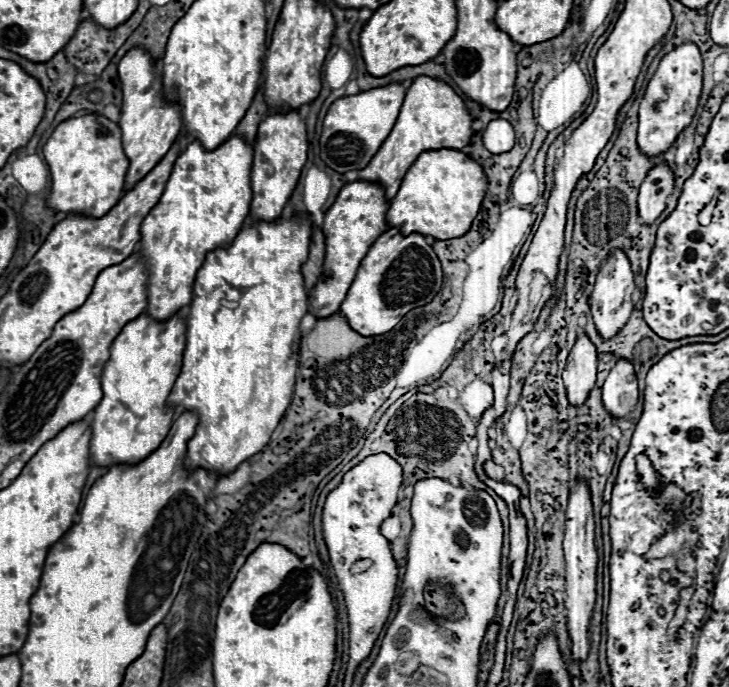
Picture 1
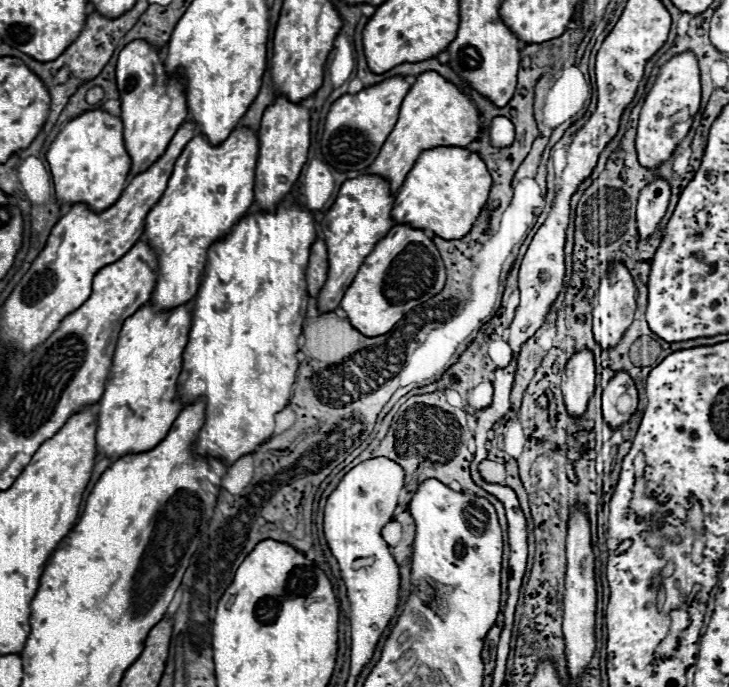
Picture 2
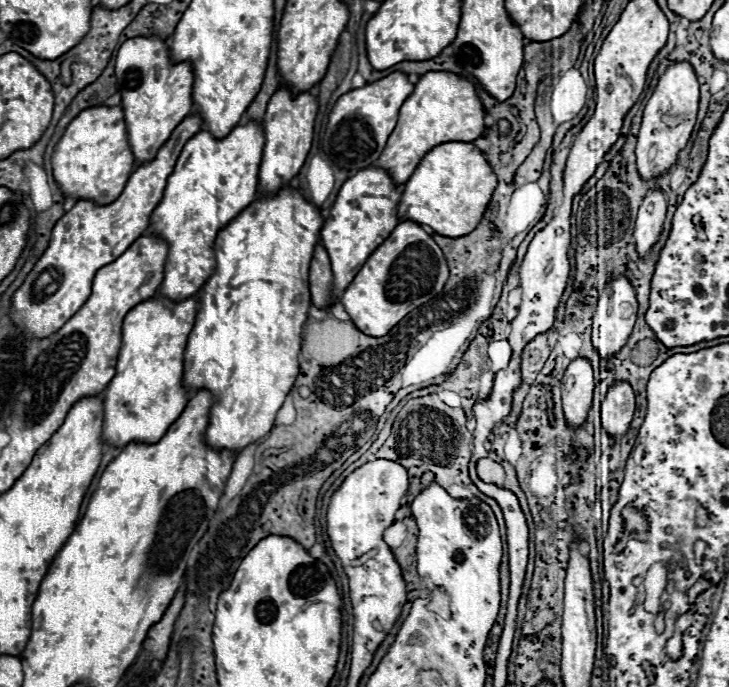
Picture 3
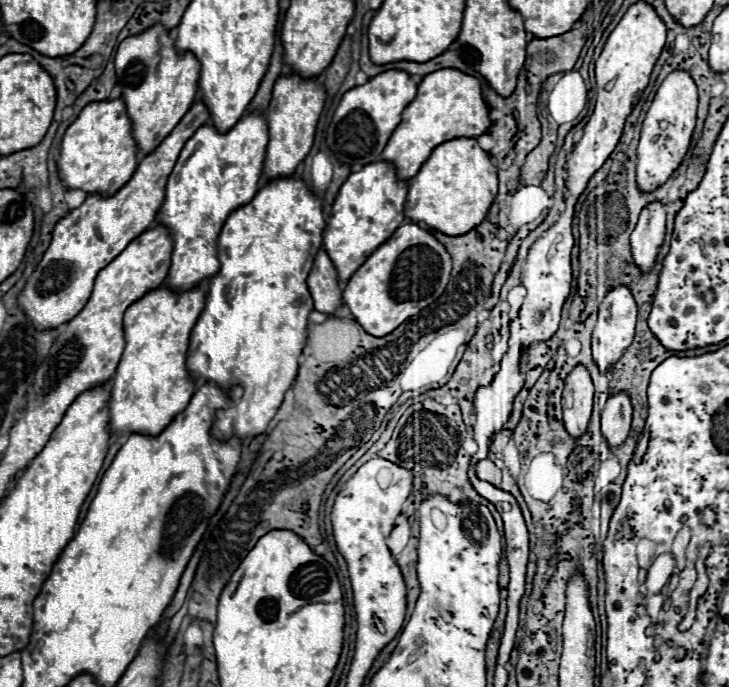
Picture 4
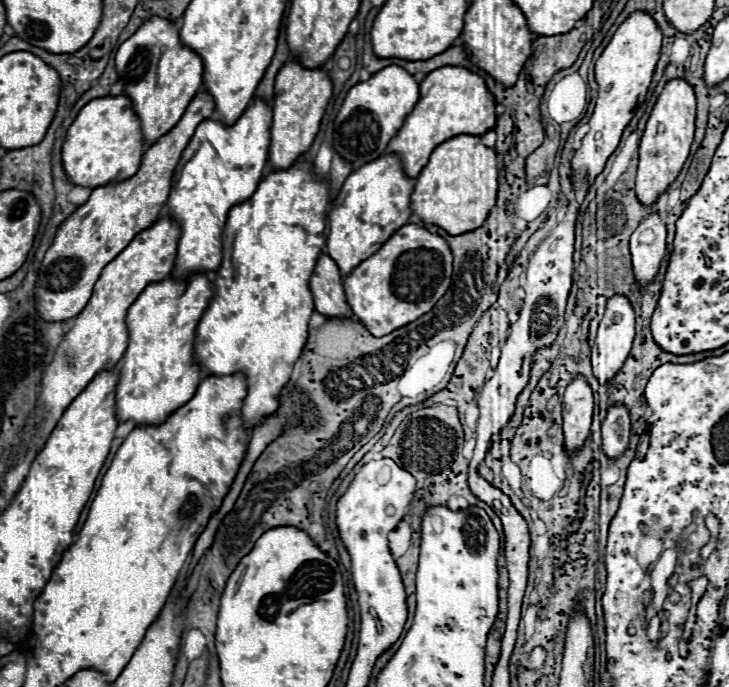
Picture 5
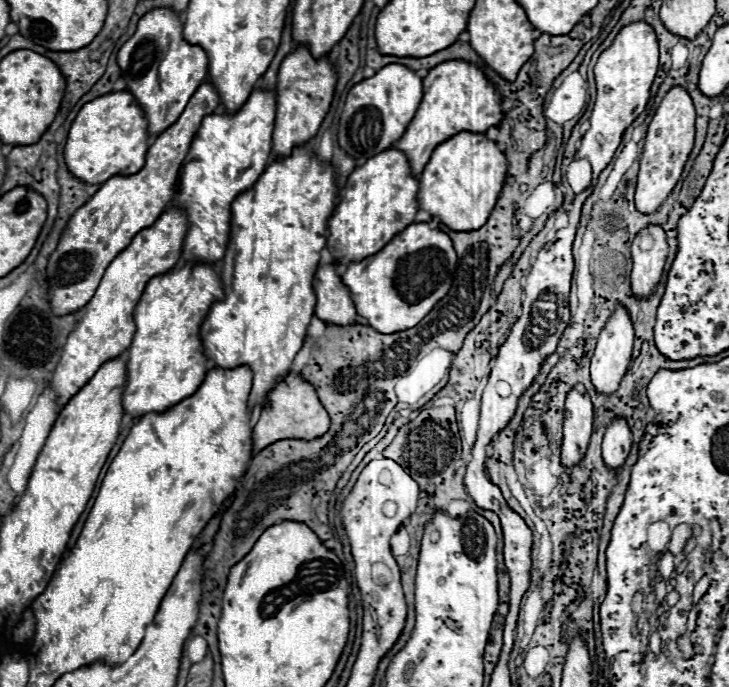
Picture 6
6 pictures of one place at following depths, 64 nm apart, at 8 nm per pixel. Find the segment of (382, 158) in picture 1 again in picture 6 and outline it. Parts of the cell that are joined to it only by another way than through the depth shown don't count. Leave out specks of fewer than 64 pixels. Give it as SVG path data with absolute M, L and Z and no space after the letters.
M450 60L434 66L424 78L424 98L422 104L408 124L404 136L394 142L394 148L402 150L412 166L414 174L420 174L428 164L432 150L452 138L458 132L486 132L492 126L498 126L504 118L500 108L502 98L496 92L494 84L486 78L486 74L472 62L466 60Z

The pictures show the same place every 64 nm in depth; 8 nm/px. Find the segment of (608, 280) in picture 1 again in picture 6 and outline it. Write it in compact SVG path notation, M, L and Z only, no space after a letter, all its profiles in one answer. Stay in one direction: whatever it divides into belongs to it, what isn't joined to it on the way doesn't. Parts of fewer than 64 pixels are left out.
M624 308L614 310L608 324L600 332L590 364L590 380L598 394L610 396L618 390L632 360L632 340L634 328L628 312Z

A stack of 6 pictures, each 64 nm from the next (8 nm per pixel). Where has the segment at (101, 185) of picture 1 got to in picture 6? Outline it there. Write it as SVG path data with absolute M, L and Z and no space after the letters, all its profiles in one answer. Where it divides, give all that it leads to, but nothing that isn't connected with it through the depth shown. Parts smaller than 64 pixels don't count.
M128 90L110 92L82 106L70 126L64 146L64 160L70 172L82 182L102 184L116 174L136 174L146 162L146 152L150 146L148 140L148 122L136 98Z

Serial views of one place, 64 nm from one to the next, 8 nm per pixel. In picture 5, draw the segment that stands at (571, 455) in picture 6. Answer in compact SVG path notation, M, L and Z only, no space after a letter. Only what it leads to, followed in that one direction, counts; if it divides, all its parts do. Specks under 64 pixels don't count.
M574 378L564 394L564 444L572 456L590 436L592 424L592 390L584 378Z

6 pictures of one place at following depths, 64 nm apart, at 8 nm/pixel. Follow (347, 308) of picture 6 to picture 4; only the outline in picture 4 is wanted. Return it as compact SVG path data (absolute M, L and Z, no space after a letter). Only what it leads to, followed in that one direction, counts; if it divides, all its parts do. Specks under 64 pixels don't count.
M324 250L316 254L314 268L308 276L308 288L314 298L314 310L324 314L334 314L342 306L342 288L338 282L338 272Z

